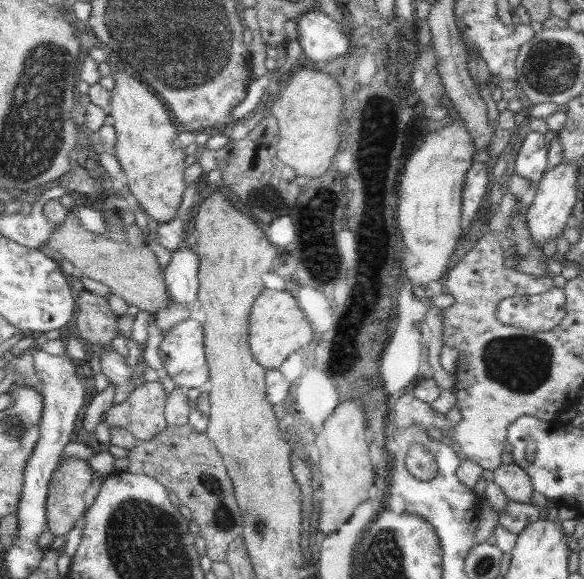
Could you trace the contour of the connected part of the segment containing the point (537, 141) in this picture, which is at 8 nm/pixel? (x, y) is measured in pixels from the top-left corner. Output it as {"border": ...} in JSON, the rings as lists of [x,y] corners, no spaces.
{"border":[[[531,131],[524,137],[524,141],[522,141],[519,147],[519,152],[516,153],[516,161],[514,161],[514,166],[516,167],[515,174],[529,180],[530,184],[533,184],[532,187],[539,183],[539,180],[545,173],[545,169],[548,167],[546,141],[544,139],[544,134]]]}

